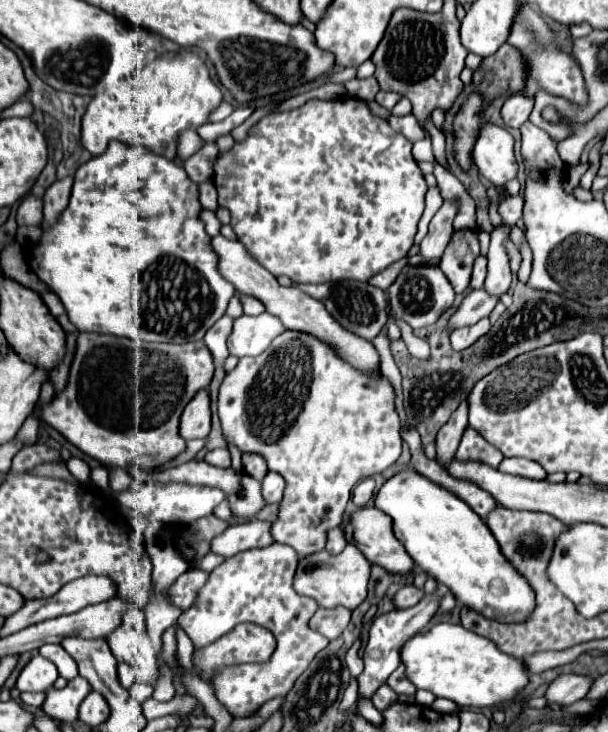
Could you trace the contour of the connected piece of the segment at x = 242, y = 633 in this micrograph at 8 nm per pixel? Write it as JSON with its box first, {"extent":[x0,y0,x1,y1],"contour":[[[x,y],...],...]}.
{"extent":[195,623,275,675],"contour":[[[241,623],[227,635],[219,637],[209,647],[195,653],[195,665],[205,673],[213,675],[213,669],[235,663],[263,663],[275,651],[275,637],[269,629],[253,623]]]}

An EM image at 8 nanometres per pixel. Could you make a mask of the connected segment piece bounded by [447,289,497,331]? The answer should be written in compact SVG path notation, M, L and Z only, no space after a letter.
M473 289L469 291L461 305L457 307L457 311L449 317L447 321L447 331L455 331L459 327L469 327L473 323L477 323L479 319L487 317L493 307L497 305L497 301L493 297L489 297L483 289Z

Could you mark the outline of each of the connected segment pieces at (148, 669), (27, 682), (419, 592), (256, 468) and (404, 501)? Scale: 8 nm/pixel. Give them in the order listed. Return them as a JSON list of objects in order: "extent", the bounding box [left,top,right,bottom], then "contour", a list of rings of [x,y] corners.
[{"extent":[107,625,159,685],"contour":[[[119,625],[109,637],[107,643],[111,647],[111,653],[119,661],[127,661],[139,683],[155,685],[159,679],[159,667],[155,661],[155,651],[147,639],[147,635],[141,635],[133,627]]]},{"extent":[17,655,59,693],"contour":[[[35,655],[25,669],[21,671],[17,679],[17,689],[19,691],[41,691],[45,693],[47,689],[53,687],[53,681],[59,677],[57,669],[53,667],[51,661],[43,659],[41,655]]]},{"extent":[395,585,423,609],"contour":[[[405,585],[405,587],[395,595],[395,605],[397,605],[399,609],[407,609],[407,607],[417,605],[417,601],[421,601],[421,597],[423,597],[423,589],[413,587],[413,585]]]},{"extent":[241,453,267,481],"contour":[[[245,453],[245,455],[241,457],[241,461],[243,461],[243,471],[245,471],[247,475],[251,475],[253,479],[261,481],[261,479],[267,475],[267,463],[265,463],[265,459],[261,459],[259,455],[255,455],[255,453]]]},{"extent":[375,467,535,623],"contour":[[[405,467],[385,481],[375,497],[375,507],[393,519],[393,533],[415,565],[435,577],[437,583],[447,585],[461,605],[505,623],[519,623],[529,617],[535,607],[533,589],[503,557],[483,519],[455,493]]]}]

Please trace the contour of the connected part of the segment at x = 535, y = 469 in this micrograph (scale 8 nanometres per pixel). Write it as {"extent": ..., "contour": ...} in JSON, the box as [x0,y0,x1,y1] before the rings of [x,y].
{"extent":[499,457,545,479],"contour":[[[509,457],[503,459],[499,469],[503,473],[511,473],[511,475],[521,475],[521,477],[529,477],[529,479],[545,479],[545,469],[529,459],[517,459],[517,457]]]}

